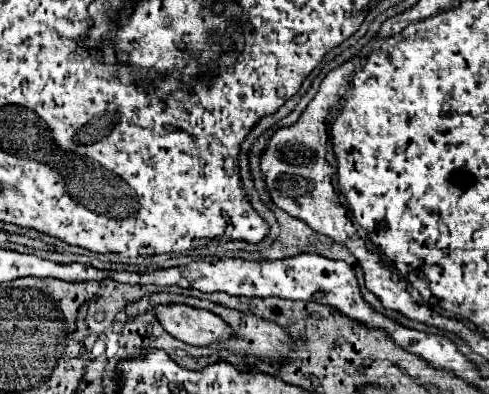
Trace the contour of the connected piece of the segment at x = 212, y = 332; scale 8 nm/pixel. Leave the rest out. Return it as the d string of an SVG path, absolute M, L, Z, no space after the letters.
M157 304L153 308L153 314L157 322L165 328L165 332L169 332L173 338L185 344L191 344L191 346L207 346L207 344L213 344L213 342L219 342L231 336L229 326L217 314L209 310L197 310L187 304Z

